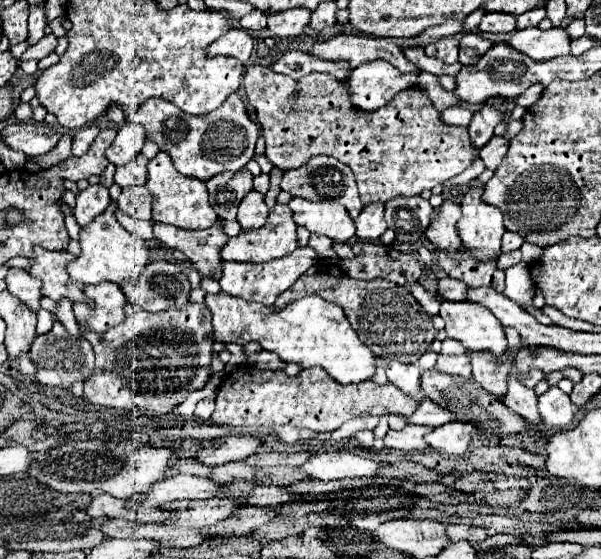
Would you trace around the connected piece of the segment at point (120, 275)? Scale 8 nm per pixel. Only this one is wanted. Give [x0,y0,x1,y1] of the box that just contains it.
[67,201,149,285]

